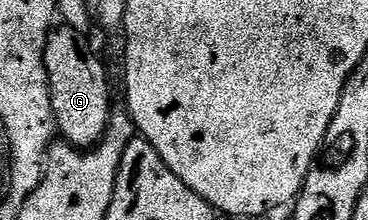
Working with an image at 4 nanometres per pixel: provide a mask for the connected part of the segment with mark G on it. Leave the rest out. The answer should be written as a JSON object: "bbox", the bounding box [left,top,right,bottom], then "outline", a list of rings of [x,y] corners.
{"bbox":[44,24,114,148],"outline":[[[60,24],[49,33],[44,49],[56,129],[67,145],[77,148],[91,148],[103,138],[114,109],[112,94],[108,91],[108,70],[86,39],[83,33]]]}

